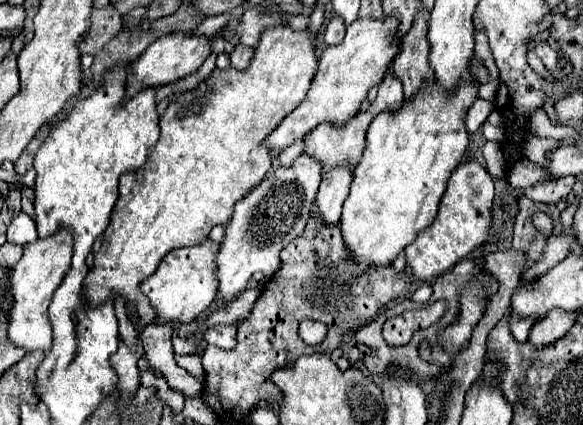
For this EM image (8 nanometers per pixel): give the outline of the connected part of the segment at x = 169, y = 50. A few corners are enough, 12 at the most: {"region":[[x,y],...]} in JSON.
{"region":[[157,39],[129,67],[125,99],[195,73],[211,41]]}

